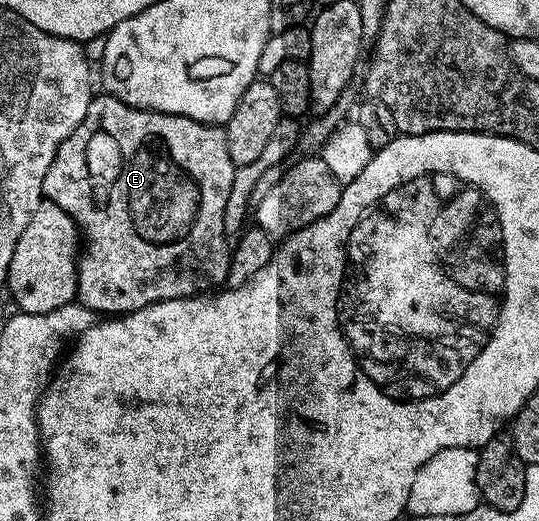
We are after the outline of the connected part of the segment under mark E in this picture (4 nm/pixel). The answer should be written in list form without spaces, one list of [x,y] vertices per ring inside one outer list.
[[[108,94],[94,95],[92,102],[87,106],[87,114],[83,114],[83,122],[79,122],[73,133],[57,147],[57,153],[43,178],[41,187],[42,197],[55,202],[55,206],[63,209],[77,223],[83,237],[83,247],[80,249],[77,262],[76,303],[91,309],[94,314],[124,314],[139,310],[143,306],[158,304],[160,300],[200,296],[224,285],[229,279],[231,244],[223,226],[223,210],[227,206],[227,194],[231,194],[234,167],[231,154],[227,154],[224,127],[204,124],[186,116],[151,112],[147,108],[133,108],[130,104],[124,104],[122,100]]]

